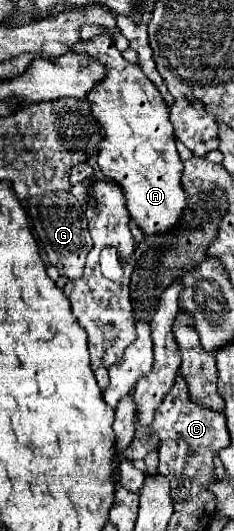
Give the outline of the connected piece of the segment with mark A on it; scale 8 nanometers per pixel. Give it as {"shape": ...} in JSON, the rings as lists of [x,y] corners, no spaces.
{"shape":[[[111,34],[79,40],[71,52],[87,54],[105,66],[103,80],[85,96],[91,104],[91,114],[103,128],[97,162],[107,180],[117,182],[127,198],[127,210],[145,234],[157,234],[173,228],[187,204],[181,188],[183,162],[175,148],[169,110],[159,90],[143,76],[139,64],[127,62],[115,46]]]}

